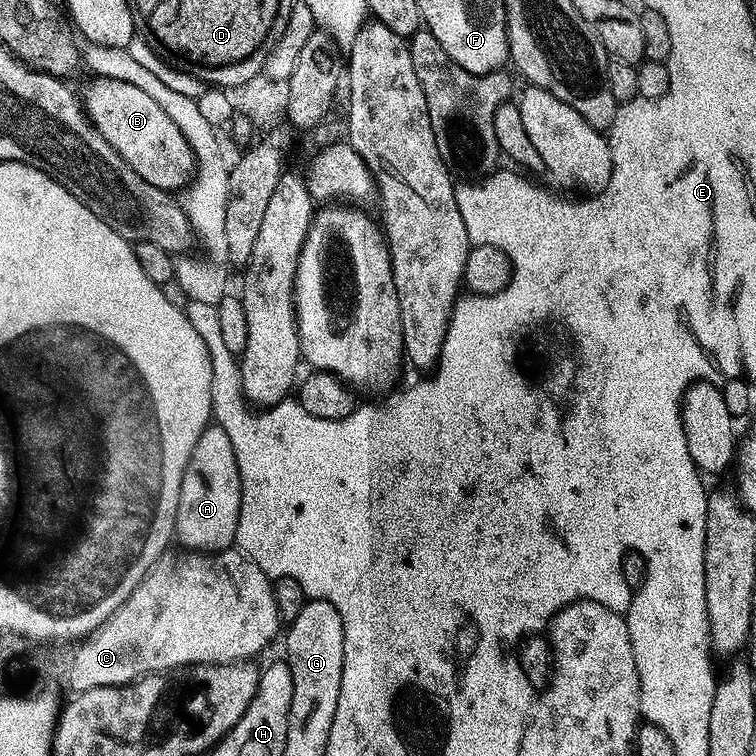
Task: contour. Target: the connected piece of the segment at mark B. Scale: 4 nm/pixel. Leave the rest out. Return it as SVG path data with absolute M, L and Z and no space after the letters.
M93 75L90 80L92 81L82 91L82 103L88 113L88 120L98 130L98 134L102 134L102 138L106 138L106 142L110 142L110 146L114 146L114 150L118 150L118 154L126 158L134 174L142 174L142 178L146 178L150 186L158 186L169 194L189 187L196 174L196 156L182 130L174 126L174 118L170 118L170 114L166 114L166 110L162 110L162 106L158 106L158 102L154 102L154 98L146 94L146 90L138 90L138 86L132 86L130 82L99 75Z

